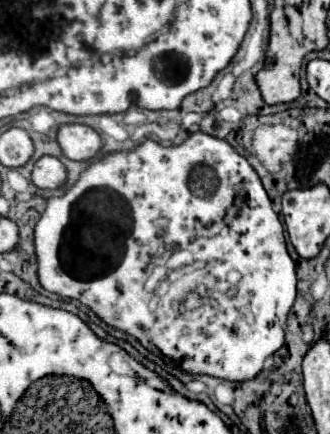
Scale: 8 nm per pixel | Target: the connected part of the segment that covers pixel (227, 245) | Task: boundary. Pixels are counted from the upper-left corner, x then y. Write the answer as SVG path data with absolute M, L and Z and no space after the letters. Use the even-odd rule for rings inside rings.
M199 131L191 133L181 145L165 147L165 145L161 145L161 143L157 143L153 139L145 139L141 145L133 147L131 151L107 153L101 161L91 163L79 175L75 185L71 185L61 197L49 197L47 199L47 207L45 207L41 219L35 225L35 257L37 257L37 267L39 267L39 271L37 271L39 283L49 293L81 301L101 321L105 321L109 327L115 327L115 329L135 337L139 343L143 343L143 347L157 347L163 355L167 355L175 363L183 365L181 369L185 373L209 375L209 377L235 381L235 383L255 379L263 371L265 359L271 357L275 351L279 351L283 347L283 327L285 327L287 315L289 315L289 311L291 311L291 307L295 303L295 293L297 293L295 262L287 253L283 225L279 221L279 215L273 211L273 205L271 205L263 185L261 185L261 179L259 179L257 171L227 141L223 141L219 137L213 137L213 135L207 135L207 133L199 133ZM157 241L159 243L179 243L185 249L189 247L189 251L195 253L195 257L203 257L203 259L215 261L215 263L207 267L207 281L195 281L195 287L193 287L193 291L189 291L185 301L181 301L181 303L177 303L177 305L173 305L169 309L161 307L157 311L151 311L149 301L151 301L153 295L145 293L145 281L141 281L137 277L141 277L141 263L147 263L149 257L155 253Z

